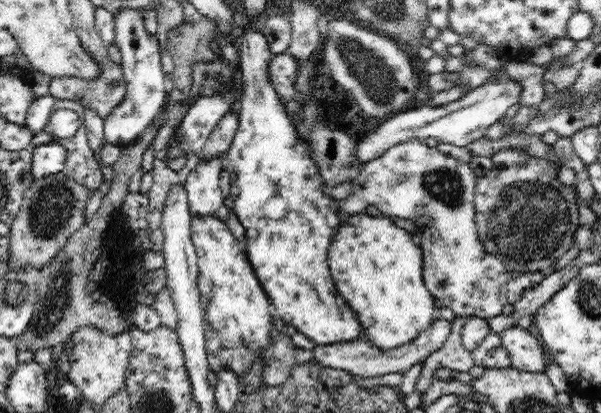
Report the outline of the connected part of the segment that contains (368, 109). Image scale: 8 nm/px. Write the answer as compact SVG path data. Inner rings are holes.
M348 19L332 20L327 36L328 40L326 40L322 50L325 65L334 80L348 92L352 92L365 116L386 120L386 118L389 118L389 114L393 115L402 108L408 108L408 102L414 99L416 92L418 92L418 76L414 74L412 62L403 52L402 46L397 40L384 34L378 34L366 25L359 27Z

